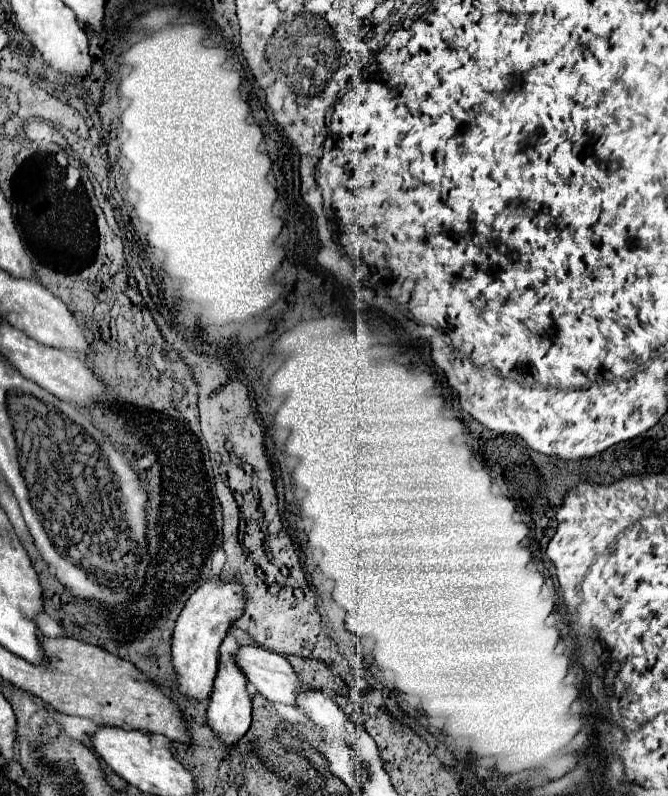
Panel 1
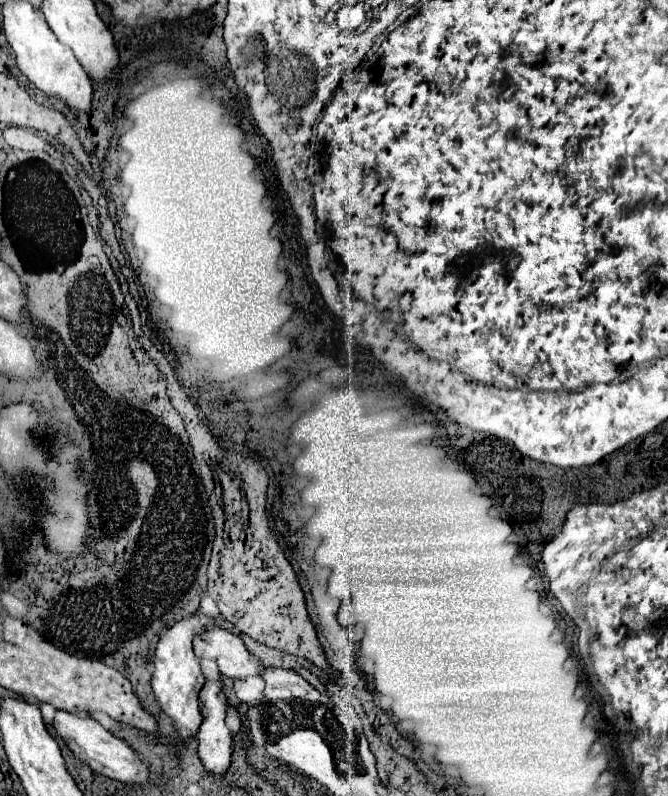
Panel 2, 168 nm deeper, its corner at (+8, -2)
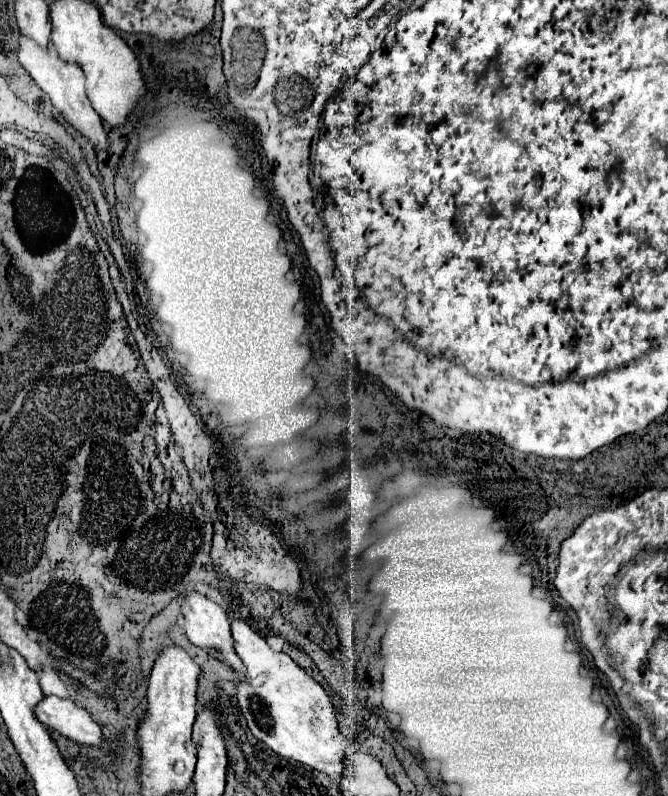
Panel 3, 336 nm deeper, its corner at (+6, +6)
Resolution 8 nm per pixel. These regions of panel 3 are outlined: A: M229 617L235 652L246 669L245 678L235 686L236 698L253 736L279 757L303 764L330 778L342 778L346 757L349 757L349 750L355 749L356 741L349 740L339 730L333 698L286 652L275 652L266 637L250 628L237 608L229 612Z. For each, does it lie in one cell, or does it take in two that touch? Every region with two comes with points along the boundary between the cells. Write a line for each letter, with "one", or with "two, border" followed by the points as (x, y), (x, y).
A: one

